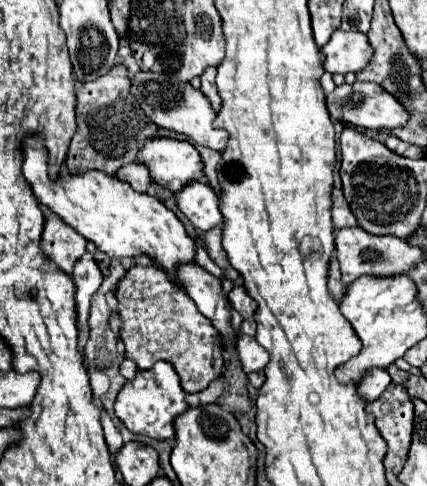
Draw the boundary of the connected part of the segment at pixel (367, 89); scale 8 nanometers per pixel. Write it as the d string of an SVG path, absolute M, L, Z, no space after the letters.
M354 82L336 86L336 90L326 96L326 104L334 120L342 120L350 126L364 130L394 130L406 126L410 120L408 110L398 102L398 98L374 82Z

